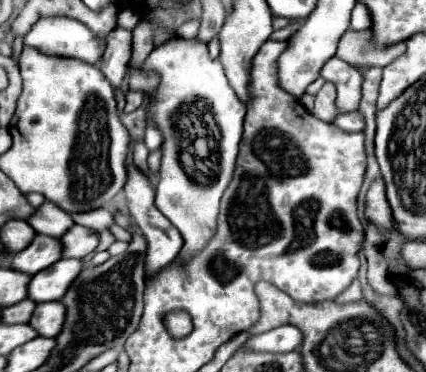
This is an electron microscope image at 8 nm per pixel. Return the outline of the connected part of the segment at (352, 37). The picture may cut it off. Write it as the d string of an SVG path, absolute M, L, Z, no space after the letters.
M347 30L343 34L343 38L339 40L335 56L349 64L385 68L393 60L397 60L401 54L405 54L405 50L407 50L407 46L403 42L399 46L391 46L391 50L371 50L371 46L367 46L365 36L367 36L367 30L363 30L363 32Z

